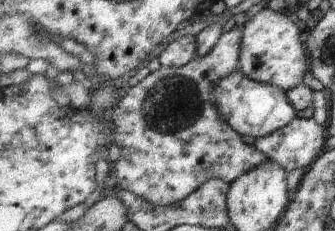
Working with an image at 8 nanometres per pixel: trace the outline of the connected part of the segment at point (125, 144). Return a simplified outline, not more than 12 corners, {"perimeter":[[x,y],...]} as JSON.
{"perimeter":[[243,28],[113,111],[111,183],[173,206],[269,161],[221,119]]}

